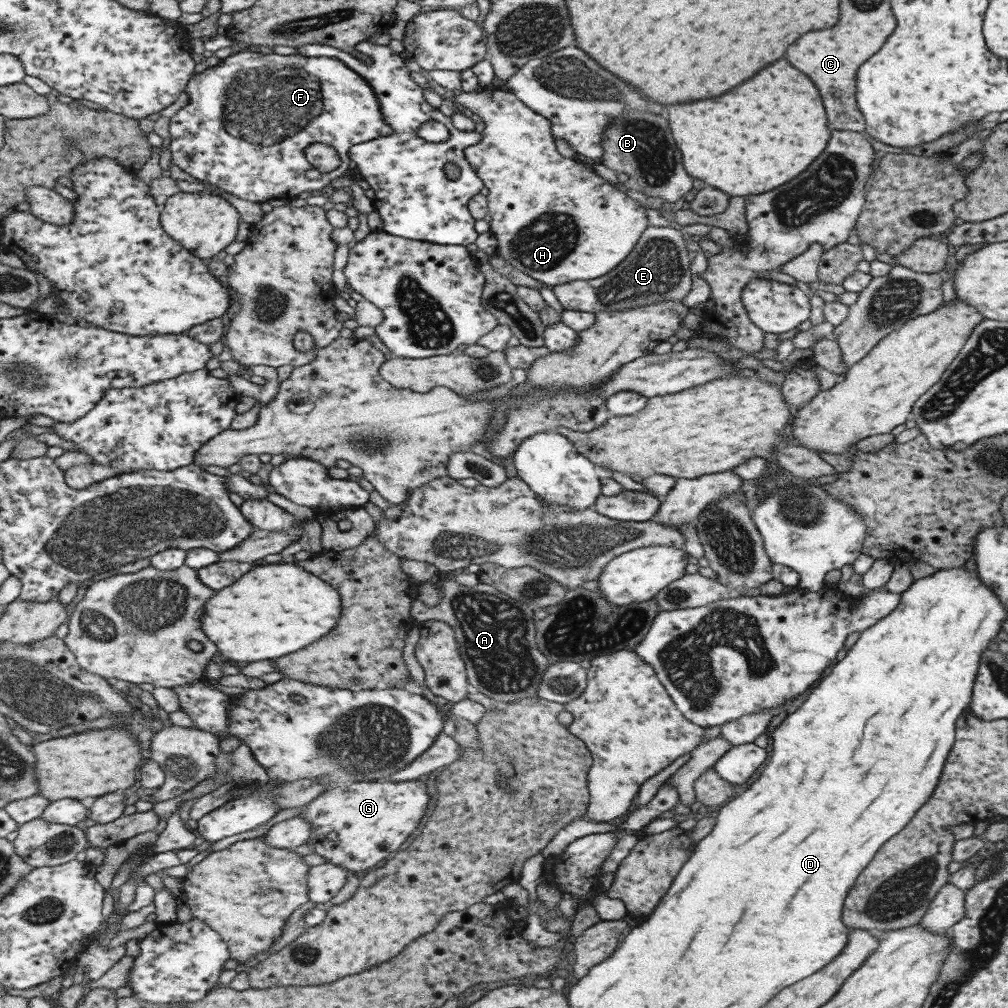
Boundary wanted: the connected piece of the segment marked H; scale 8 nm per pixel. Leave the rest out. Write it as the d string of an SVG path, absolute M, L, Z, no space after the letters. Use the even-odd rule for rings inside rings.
M495 86L480 88L474 93L462 93L458 96L447 94L442 95L442 97L444 97L442 100L448 100L452 103L456 102L468 108L472 114L477 114L483 123L483 130L481 130L479 142L468 146L464 150L464 157L473 169L473 172L477 175L477 178L481 179L482 185L487 189L486 205L490 216L488 232L495 238L497 254L502 256L505 262L508 262L513 268L517 268L517 270L520 270L523 274L531 276L531 278L538 280L550 288L571 281L597 278L609 272L616 264L619 264L621 260L626 258L635 246L639 236L642 235L643 230L648 227L647 219L645 218L645 208L641 207L635 200L629 199L623 192L619 192L611 183L608 183L596 175L593 171L593 166L589 163L581 163L581 161L559 155L559 153L555 151L554 140L551 138L551 123L549 123L547 119L535 114L535 112L523 105L514 95L511 95L511 92Z

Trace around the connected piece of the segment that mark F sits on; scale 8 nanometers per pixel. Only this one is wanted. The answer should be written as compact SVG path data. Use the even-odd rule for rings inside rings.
M239 51L221 64L194 74L186 93L188 103L171 117L172 164L206 184L250 202L265 203L274 198L288 201L298 198L301 192L325 190L331 180L347 172L351 145L391 135L391 128L383 122L379 103L367 80L347 68L345 62L327 56L307 58L301 51L291 56ZM317 142L337 150L342 157L339 168L321 173L311 164L306 151L310 144Z

